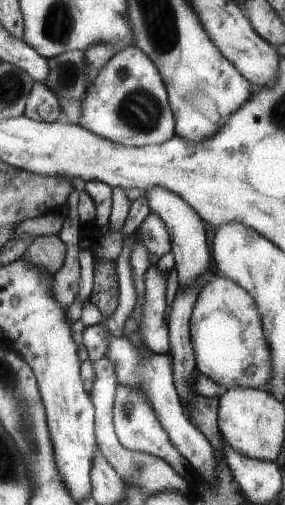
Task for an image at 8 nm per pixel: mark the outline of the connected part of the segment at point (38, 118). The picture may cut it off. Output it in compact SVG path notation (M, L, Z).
M35 80L33 88L31 88L29 96L27 96L25 114L23 116L33 120L33 122L53 124L53 122L61 120L61 104L55 98L55 94L45 88L43 82Z

